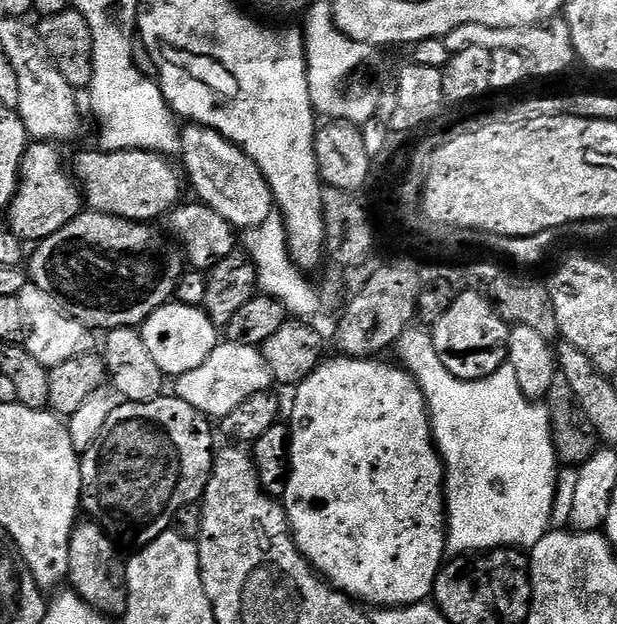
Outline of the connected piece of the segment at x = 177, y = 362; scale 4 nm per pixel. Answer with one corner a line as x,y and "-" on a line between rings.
177,301
166,303
140,324
142,340
148,345
152,361
160,365
163,376
177,377
196,369
208,359
208,353
220,342
219,328
206,316
202,307
184,305

